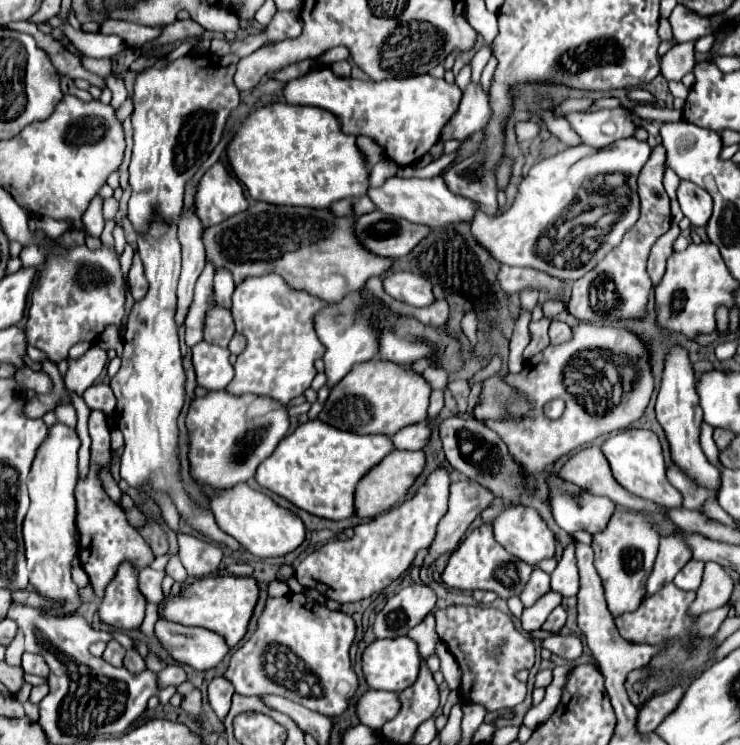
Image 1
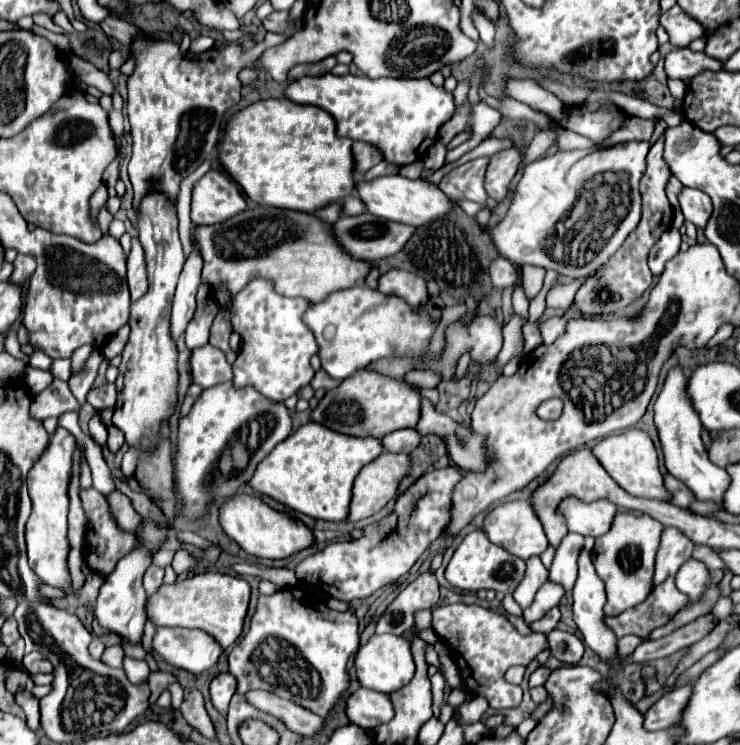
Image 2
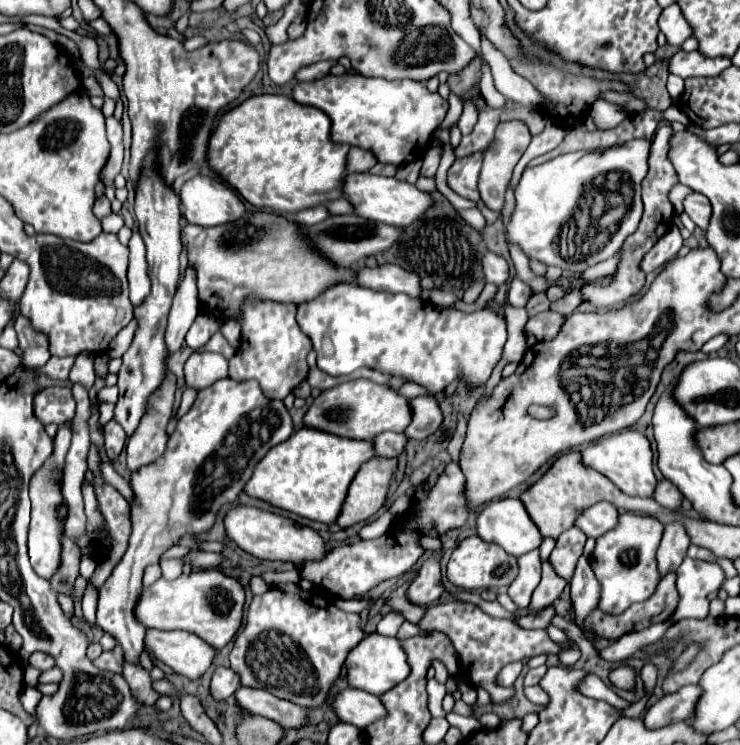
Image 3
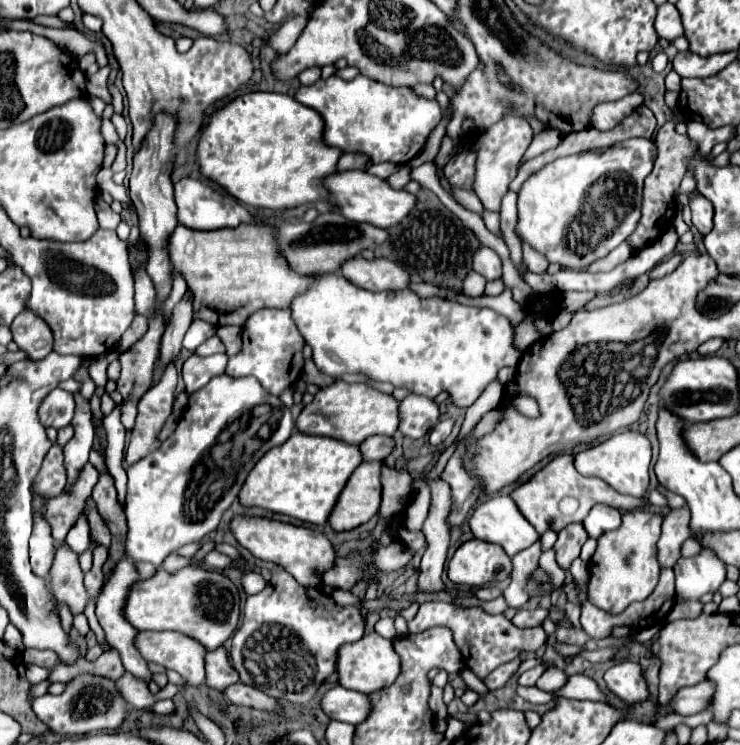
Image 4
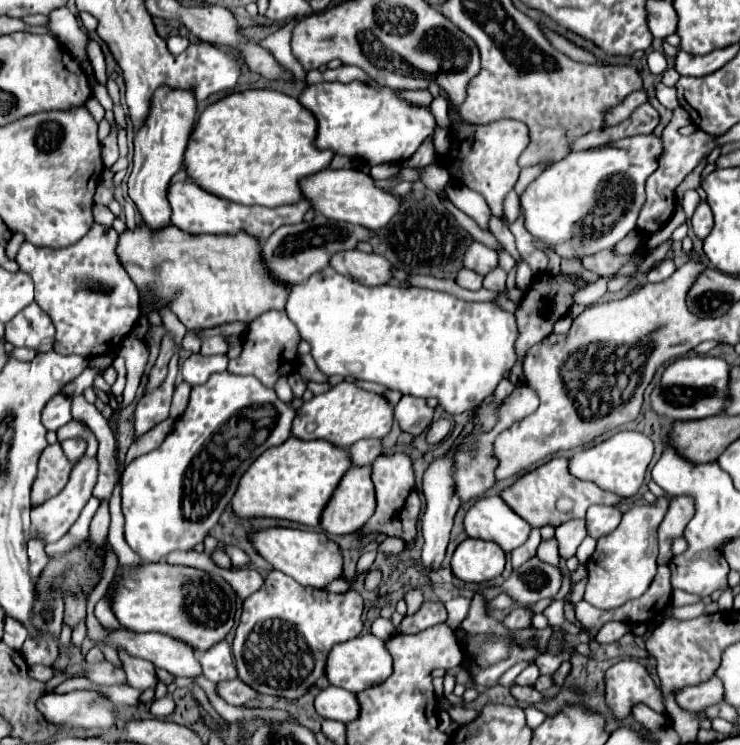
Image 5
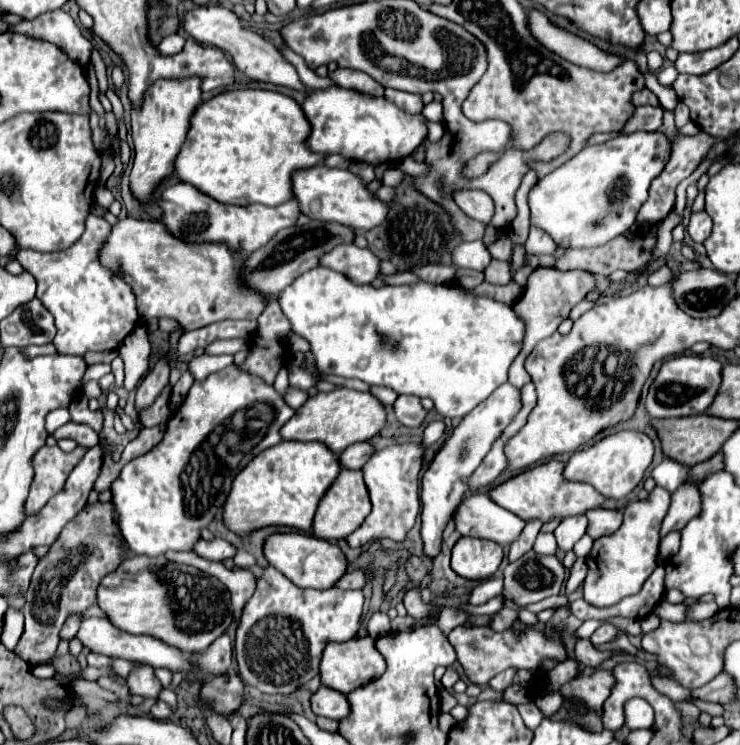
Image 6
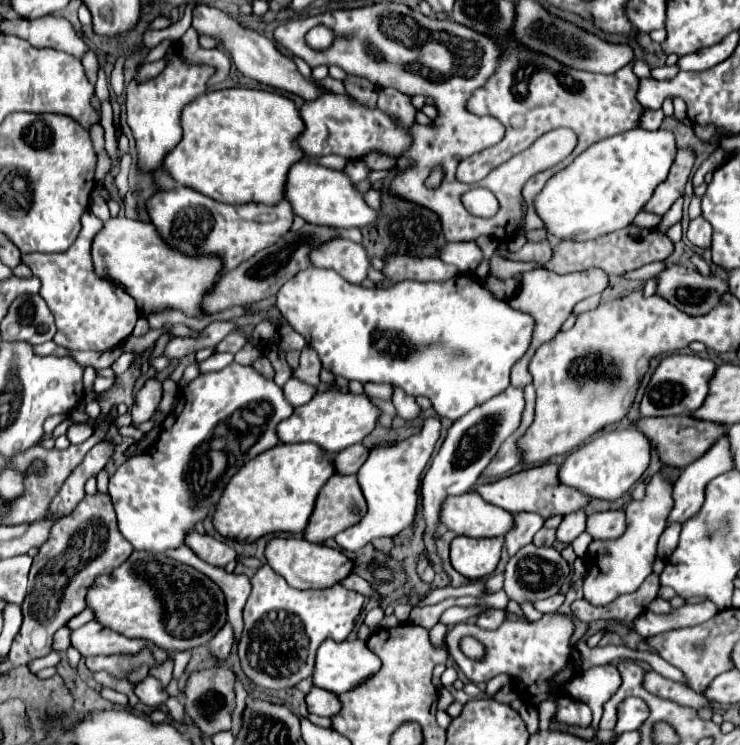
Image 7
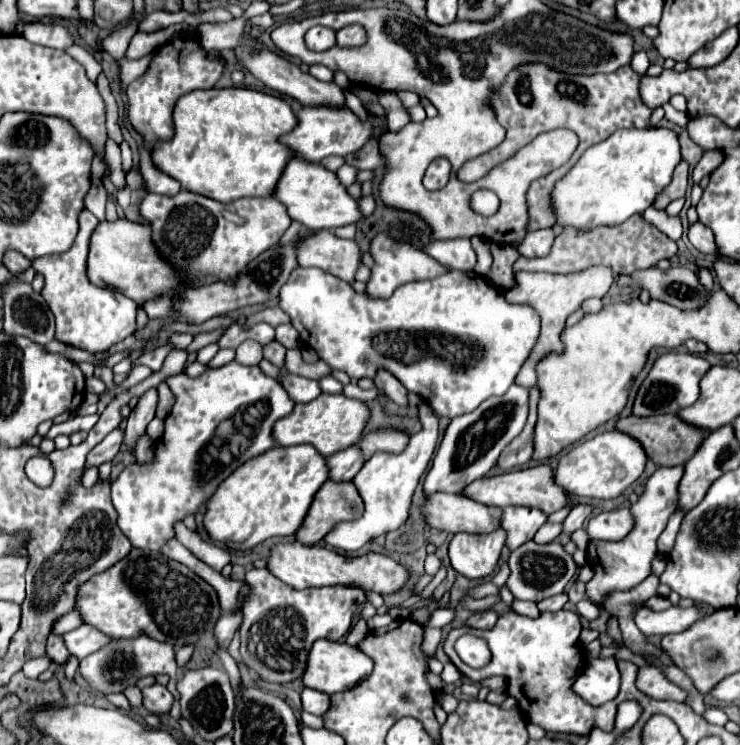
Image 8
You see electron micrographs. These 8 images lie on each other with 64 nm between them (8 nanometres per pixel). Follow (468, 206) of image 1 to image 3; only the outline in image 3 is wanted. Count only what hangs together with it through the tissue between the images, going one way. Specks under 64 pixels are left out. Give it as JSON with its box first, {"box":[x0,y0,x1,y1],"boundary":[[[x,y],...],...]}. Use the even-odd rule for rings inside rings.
{"box":[342,174,434,226],"boundary":[[[346,174],[346,180],[342,180],[342,192],[346,200],[352,204],[352,214],[372,220],[372,222],[382,222],[390,226],[406,226],[418,220],[426,208],[434,204],[432,196],[428,192],[420,192],[414,184],[396,180],[396,178],[386,178],[386,176],[372,176],[372,174]]]}

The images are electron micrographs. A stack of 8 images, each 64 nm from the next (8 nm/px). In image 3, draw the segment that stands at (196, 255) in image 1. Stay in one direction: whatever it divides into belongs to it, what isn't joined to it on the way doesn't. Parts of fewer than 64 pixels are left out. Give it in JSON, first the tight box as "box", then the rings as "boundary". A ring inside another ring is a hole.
{"box":[166,266,200,356],"boundary":[[[188,266],[184,282],[180,284],[180,288],[174,296],[174,304],[172,304],[170,316],[168,316],[166,348],[168,348],[170,356],[180,350],[184,336],[186,336],[188,328],[192,326],[194,318],[198,316],[198,312],[200,312],[198,288],[196,288],[196,280],[194,280],[194,270]]]}

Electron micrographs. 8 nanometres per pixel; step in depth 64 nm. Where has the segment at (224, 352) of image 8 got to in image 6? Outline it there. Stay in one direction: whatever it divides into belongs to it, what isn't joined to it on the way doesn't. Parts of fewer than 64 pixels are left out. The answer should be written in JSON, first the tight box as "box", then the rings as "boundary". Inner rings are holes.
{"box":[190,354,232,380],"boundary":[[[204,354],[204,356],[196,356],[190,362],[190,372],[194,374],[196,380],[204,380],[208,374],[218,372],[218,370],[230,366],[230,364],[232,364],[232,356],[210,356],[210,354]]]}

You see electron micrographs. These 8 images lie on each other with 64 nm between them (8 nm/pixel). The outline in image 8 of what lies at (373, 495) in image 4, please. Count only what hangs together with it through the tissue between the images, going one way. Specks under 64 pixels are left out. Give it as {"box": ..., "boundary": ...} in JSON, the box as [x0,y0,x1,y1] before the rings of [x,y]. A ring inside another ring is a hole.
{"box":[296,480,364,546],"boundary":[[[326,480],[316,492],[310,510],[296,532],[296,540],[306,546],[318,544],[336,522],[356,520],[362,512],[364,504],[352,482],[334,484],[332,480]]]}

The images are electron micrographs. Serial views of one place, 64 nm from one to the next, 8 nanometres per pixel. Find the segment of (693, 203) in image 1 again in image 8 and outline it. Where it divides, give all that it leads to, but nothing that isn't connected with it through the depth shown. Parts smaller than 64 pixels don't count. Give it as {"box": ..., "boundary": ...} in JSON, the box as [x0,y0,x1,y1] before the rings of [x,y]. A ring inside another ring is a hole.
{"box":[688,222,716,254],"boundary":[[[696,222],[696,224],[690,226],[688,238],[690,238],[692,246],[694,246],[698,252],[702,252],[702,254],[716,254],[714,236],[712,236],[710,228],[706,228],[702,222]]]}

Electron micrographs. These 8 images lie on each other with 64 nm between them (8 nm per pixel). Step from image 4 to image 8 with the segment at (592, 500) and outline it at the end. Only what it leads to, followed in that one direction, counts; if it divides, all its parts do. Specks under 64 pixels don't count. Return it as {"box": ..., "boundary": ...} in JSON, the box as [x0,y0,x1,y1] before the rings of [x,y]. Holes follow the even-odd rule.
{"box":[462,466,568,514],"boundary":[[[534,466],[534,468],[526,468],[526,470],[514,470],[514,472],[504,472],[504,474],[496,474],[490,478],[480,478],[474,480],[472,484],[468,484],[462,492],[462,496],[472,498],[484,506],[534,506],[540,508],[544,514],[552,514],[564,506],[568,506],[568,492],[562,492],[558,488],[558,484],[554,484],[554,474],[550,466]]]}

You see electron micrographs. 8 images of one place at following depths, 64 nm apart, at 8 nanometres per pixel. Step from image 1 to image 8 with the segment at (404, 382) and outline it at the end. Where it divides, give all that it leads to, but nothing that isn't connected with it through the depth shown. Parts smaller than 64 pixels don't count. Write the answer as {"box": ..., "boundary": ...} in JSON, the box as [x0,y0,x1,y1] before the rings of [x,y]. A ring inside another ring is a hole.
{"box":[272,394,368,458],"boundary":[[[320,394],[312,402],[296,404],[294,410],[280,418],[274,428],[272,436],[278,446],[296,446],[296,444],[310,444],[314,446],[324,458],[340,452],[358,442],[358,436],[366,428],[368,422],[368,408],[360,400],[352,400],[344,394]]]}

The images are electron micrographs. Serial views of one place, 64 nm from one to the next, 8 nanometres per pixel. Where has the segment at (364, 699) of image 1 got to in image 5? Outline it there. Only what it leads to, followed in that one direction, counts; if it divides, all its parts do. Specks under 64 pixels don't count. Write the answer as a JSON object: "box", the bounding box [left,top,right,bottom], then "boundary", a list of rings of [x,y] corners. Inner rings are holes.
{"box":[314,686,358,722],"boundary":[[[334,686],[320,690],[314,700],[314,708],[322,718],[332,718],[338,722],[350,722],[354,716],[358,716],[356,696]]]}

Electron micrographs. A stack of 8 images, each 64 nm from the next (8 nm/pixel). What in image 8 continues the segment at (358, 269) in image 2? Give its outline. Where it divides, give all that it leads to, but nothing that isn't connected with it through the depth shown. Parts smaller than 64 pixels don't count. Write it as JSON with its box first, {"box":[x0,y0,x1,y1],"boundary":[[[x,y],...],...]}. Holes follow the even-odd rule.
{"box":[86,218,182,304],"boundary":[[[118,218],[116,222],[100,222],[90,238],[90,252],[86,258],[86,276],[90,284],[100,288],[110,288],[120,292],[126,298],[132,298],[136,304],[144,304],[158,294],[174,294],[182,290],[180,276],[166,264],[158,252],[154,252],[154,244],[150,240],[150,226],[136,224],[126,218]]]}

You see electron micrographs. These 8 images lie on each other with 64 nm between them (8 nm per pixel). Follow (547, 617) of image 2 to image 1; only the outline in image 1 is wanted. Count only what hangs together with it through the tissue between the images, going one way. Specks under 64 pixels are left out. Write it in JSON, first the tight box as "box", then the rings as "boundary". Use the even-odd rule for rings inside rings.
{"box":[542,606,566,632],"boundary":[[[558,606],[558,608],[554,608],[554,612],[546,618],[546,622],[542,624],[542,630],[546,630],[546,632],[560,632],[564,624],[566,624],[566,612],[564,612],[562,606]]]}

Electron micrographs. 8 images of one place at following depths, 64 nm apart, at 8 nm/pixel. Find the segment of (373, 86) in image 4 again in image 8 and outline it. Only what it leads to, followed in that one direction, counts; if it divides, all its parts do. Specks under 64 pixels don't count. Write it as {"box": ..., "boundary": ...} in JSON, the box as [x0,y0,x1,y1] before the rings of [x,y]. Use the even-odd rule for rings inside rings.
{"box":[280,106,372,162],"boundary":[[[306,106],[298,112],[298,124],[294,130],[284,134],[280,142],[294,150],[300,158],[308,162],[320,162],[326,156],[346,156],[360,150],[372,136],[370,120],[362,124],[350,108],[330,108],[330,106]]]}

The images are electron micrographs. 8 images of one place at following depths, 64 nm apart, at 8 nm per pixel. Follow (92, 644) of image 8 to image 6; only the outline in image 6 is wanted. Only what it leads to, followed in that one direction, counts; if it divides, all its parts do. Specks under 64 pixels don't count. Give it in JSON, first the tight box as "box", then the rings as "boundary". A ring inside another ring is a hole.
{"box":[76,618,192,672],"boundary":[[[88,618],[80,624],[80,630],[76,638],[82,642],[84,648],[90,652],[98,652],[110,658],[124,658],[124,660],[136,660],[146,662],[154,668],[170,668],[172,672],[188,672],[192,668],[188,654],[184,654],[178,648],[170,648],[168,644],[162,644],[160,640],[154,640],[152,636],[126,636],[126,632],[118,632],[106,618]]]}

